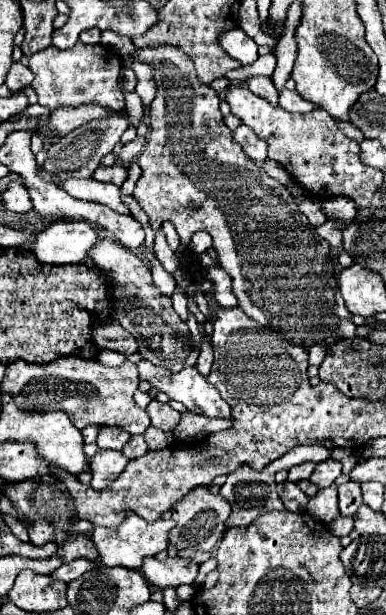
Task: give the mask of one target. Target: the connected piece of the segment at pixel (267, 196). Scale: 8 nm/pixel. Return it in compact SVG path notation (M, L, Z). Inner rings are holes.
M164 45L156 51L138 49L132 57L150 65L158 85L156 99L150 105L150 137L138 159L142 179L132 193L140 209L148 215L154 235L160 231L162 221L170 221L182 239L182 247L188 247L192 233L198 229L208 231L222 269L232 277L232 291L240 301L240 309L248 317L276 329L276 333L284 333L288 341L320 341L324 337L328 337L330 345L338 341L332 337L338 317L332 313L336 277L328 243L318 237L316 227L298 211L290 191L270 179L240 145L234 145L232 131L224 125L224 117L218 109L218 93L196 79L194 65L186 53Z

